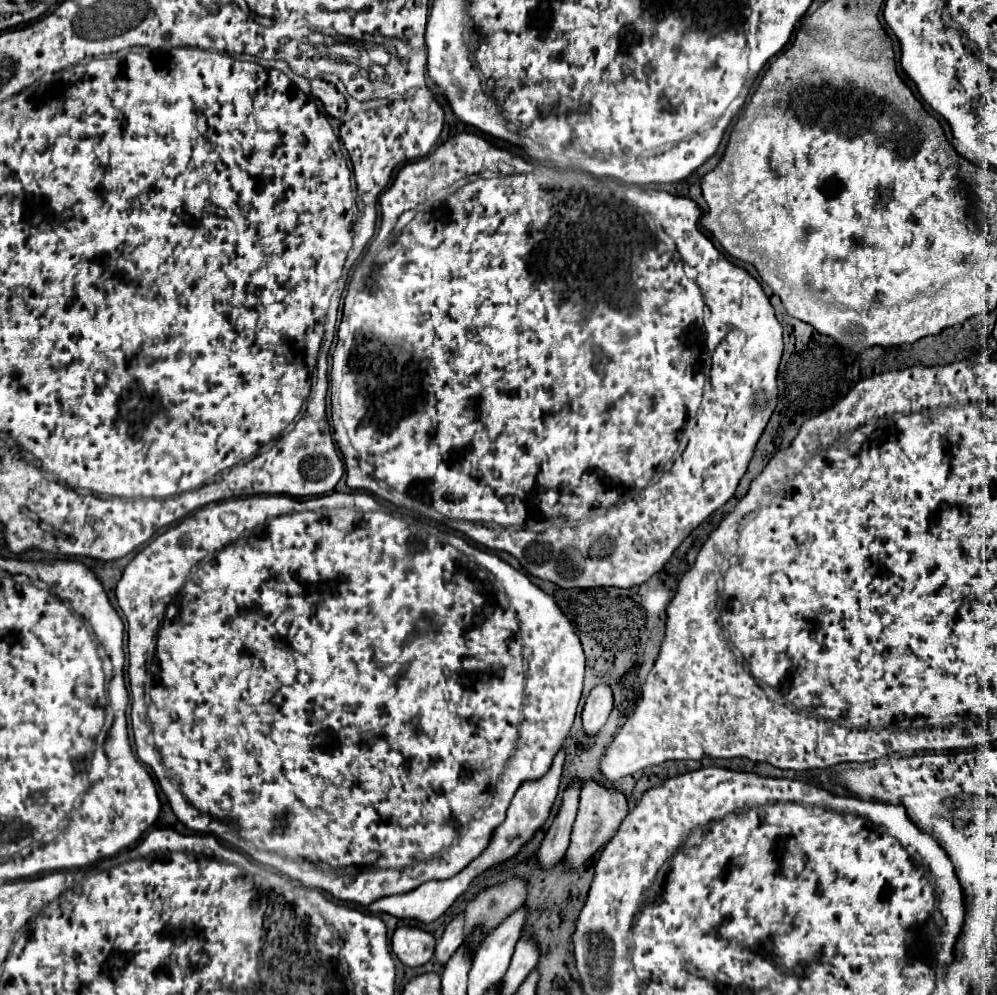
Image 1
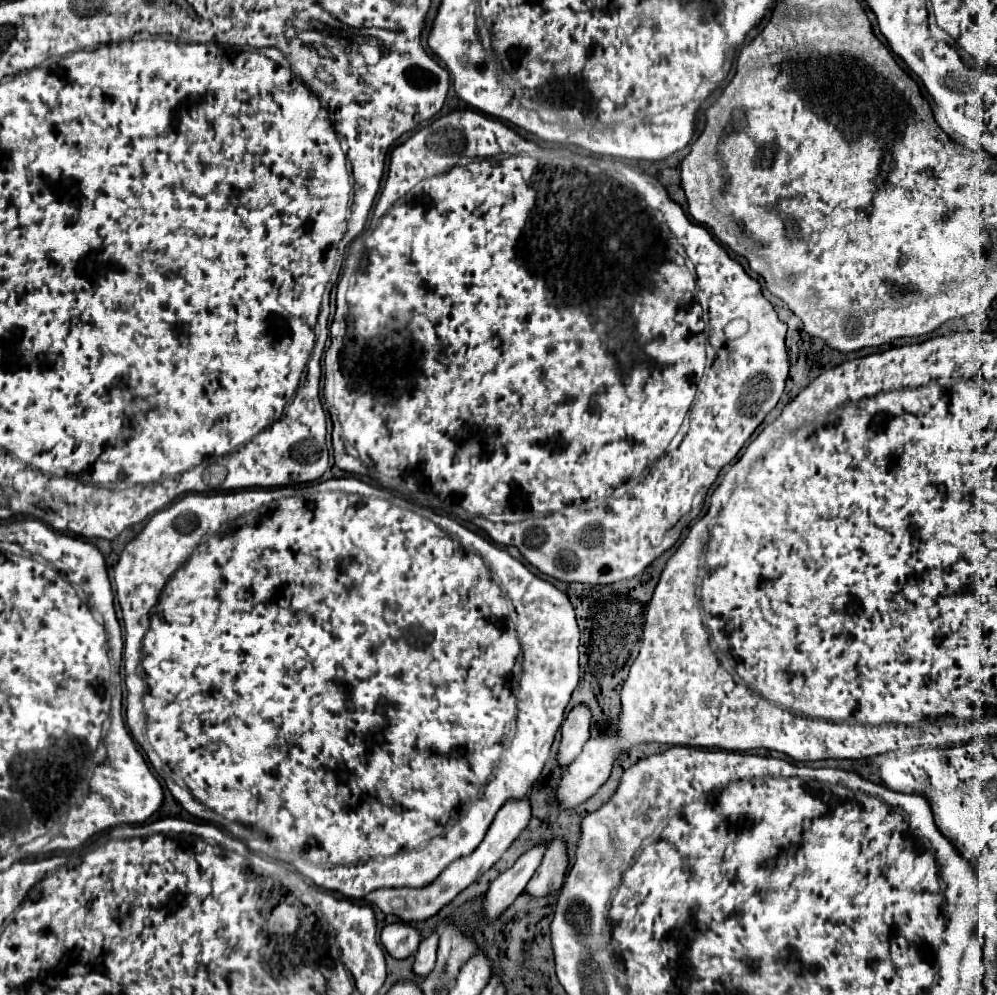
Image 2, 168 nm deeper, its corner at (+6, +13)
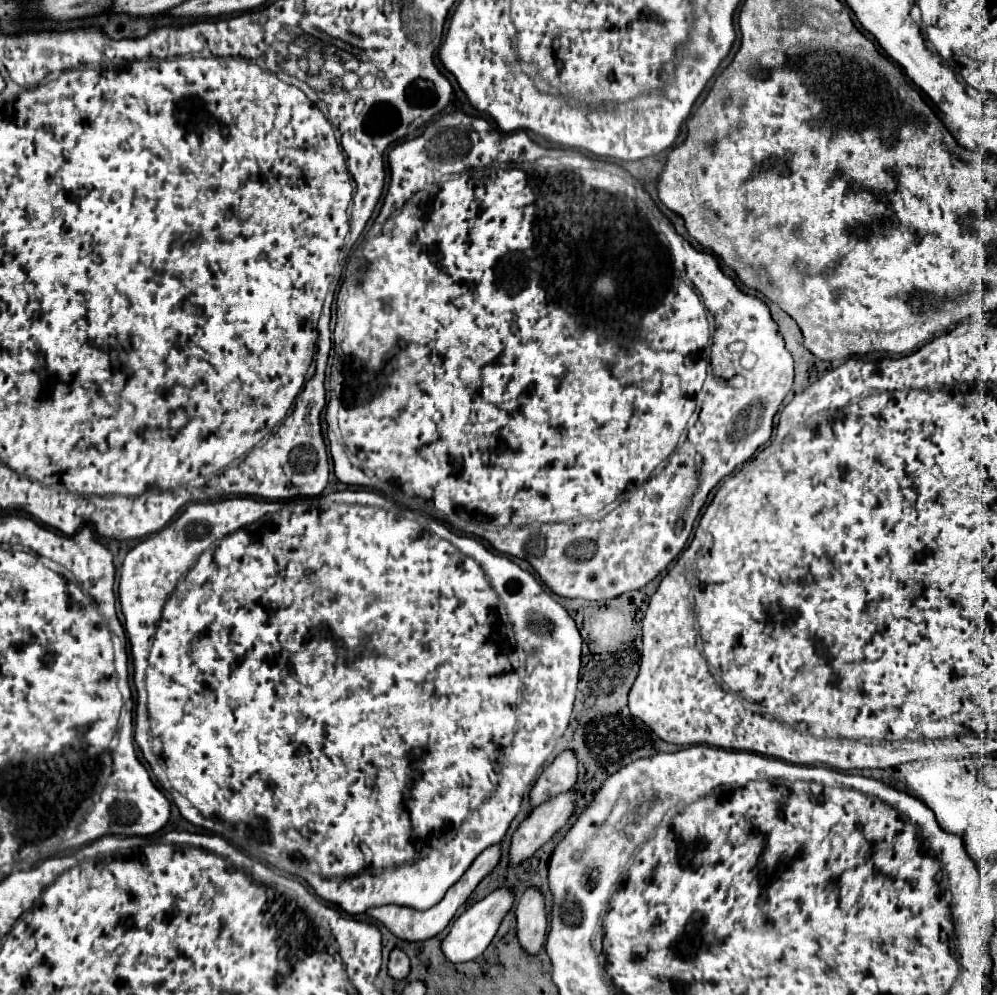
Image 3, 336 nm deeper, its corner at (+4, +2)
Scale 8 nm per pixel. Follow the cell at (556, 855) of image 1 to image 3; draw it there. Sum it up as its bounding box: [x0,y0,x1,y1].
[441,888,513,964]

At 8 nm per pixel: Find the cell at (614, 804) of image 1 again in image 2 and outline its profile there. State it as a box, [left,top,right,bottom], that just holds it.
[525,837,569,897]

